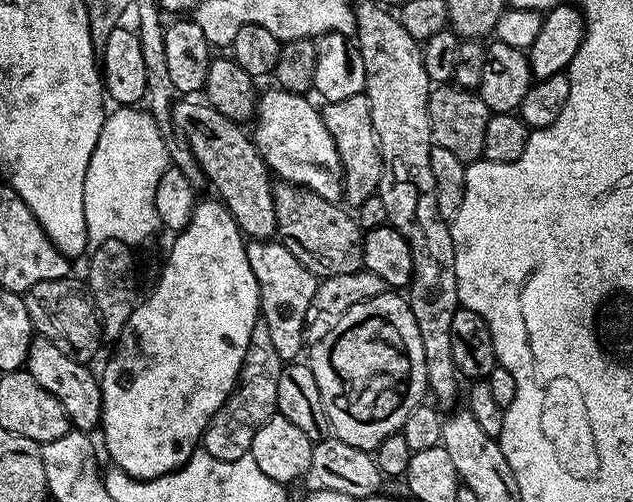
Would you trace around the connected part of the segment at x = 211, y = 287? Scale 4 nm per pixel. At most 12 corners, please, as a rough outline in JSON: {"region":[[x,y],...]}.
{"region":[[216,197],[100,372],[112,466],[185,466],[259,321]]}

